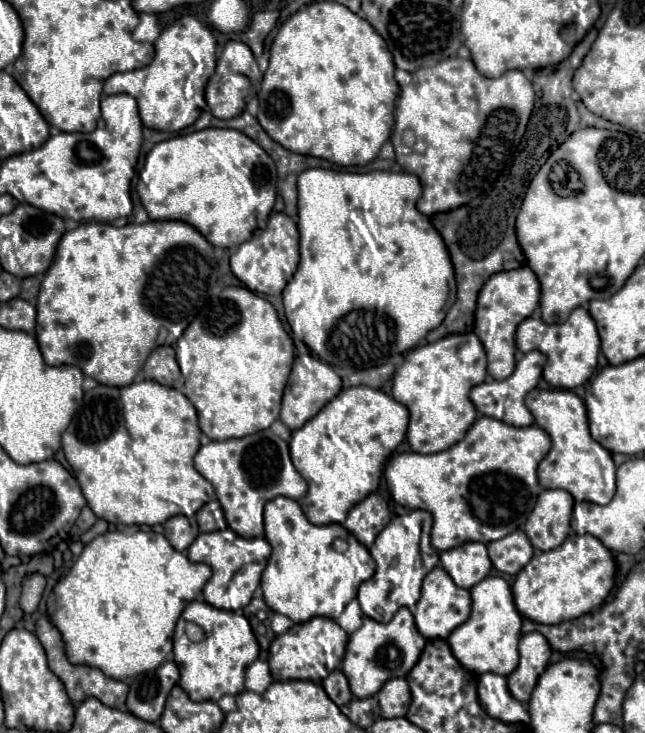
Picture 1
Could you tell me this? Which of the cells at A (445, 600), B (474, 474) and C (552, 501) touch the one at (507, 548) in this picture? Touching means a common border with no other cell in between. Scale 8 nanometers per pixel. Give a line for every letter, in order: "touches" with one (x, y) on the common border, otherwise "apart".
A: apart
B: touches (504, 535)
C: touches (528, 539)

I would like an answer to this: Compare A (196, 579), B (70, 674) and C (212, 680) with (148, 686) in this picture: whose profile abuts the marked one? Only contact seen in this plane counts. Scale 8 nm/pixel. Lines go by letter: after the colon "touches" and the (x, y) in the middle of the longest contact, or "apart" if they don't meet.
A: touches (146, 671)
B: touches (126, 697)
C: touches (178, 669)

